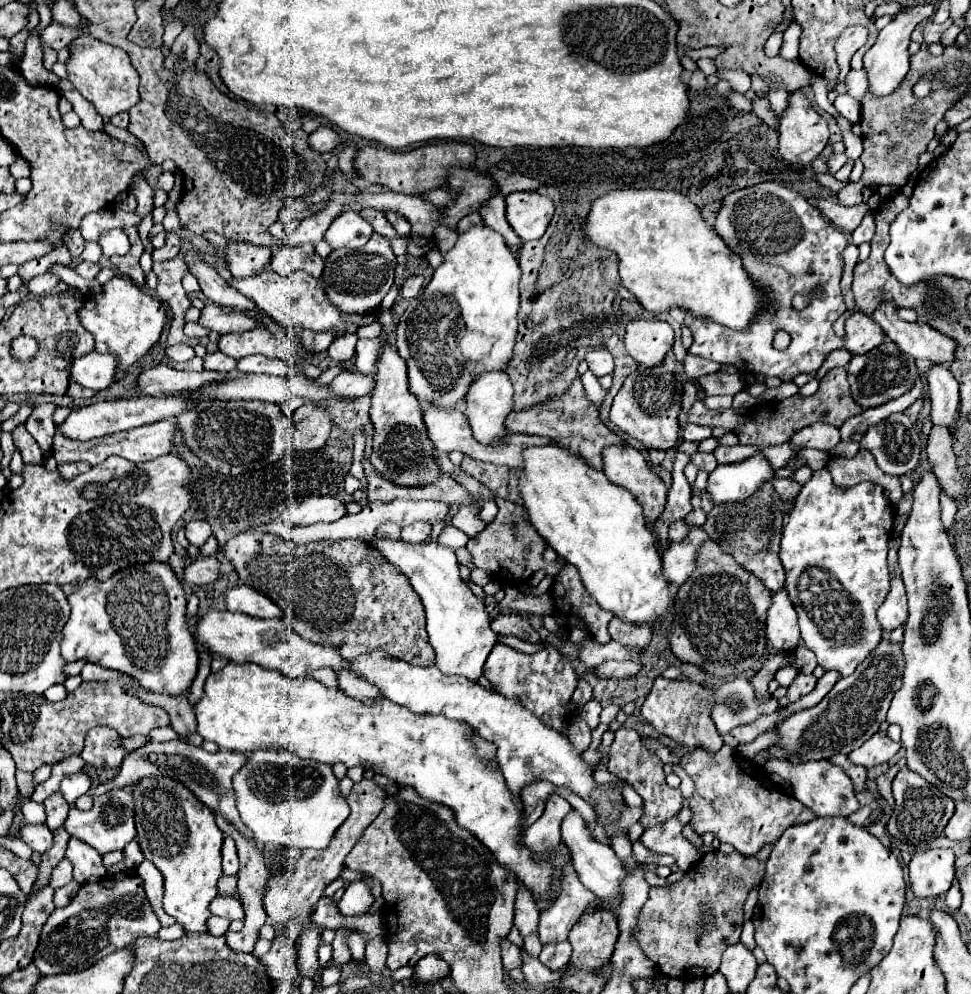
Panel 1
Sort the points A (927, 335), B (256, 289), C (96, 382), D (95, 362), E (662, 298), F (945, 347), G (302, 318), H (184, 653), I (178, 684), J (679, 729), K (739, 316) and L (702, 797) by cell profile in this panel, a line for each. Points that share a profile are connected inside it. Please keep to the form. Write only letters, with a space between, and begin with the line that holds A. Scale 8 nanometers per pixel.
A F
B G
C D
E K
H I
J
L

